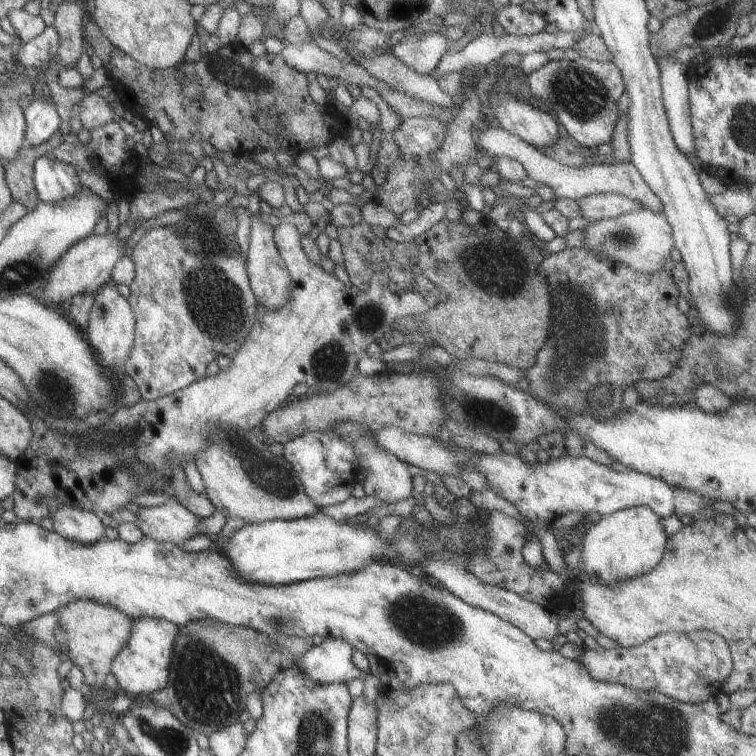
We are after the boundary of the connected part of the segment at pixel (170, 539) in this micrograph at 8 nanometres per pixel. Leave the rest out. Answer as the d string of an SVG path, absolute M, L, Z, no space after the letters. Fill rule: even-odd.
M172 496L166 504L144 507L136 514L138 528L148 538L182 546L194 536L206 536L208 532L200 530L201 518L195 516Z

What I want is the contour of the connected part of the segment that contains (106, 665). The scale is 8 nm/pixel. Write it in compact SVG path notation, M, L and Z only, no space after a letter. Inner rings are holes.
M79 600L63 606L58 612L58 620L58 627L62 634L65 634L64 647L67 648L67 658L83 672L86 708L82 719L89 720L94 713L101 711L98 704L105 688L105 678L111 672L111 662L117 652L120 652L120 648L128 642L135 618L112 606Z

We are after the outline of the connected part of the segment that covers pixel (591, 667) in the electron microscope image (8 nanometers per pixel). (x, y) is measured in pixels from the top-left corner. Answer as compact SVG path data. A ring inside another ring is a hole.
M709 630L665 632L642 644L626 648L583 647L578 662L600 682L620 684L637 691L654 691L683 703L698 704L722 693L722 684L732 672L729 644Z

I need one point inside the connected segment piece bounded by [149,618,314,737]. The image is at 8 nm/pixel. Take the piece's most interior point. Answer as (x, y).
(214, 667)

